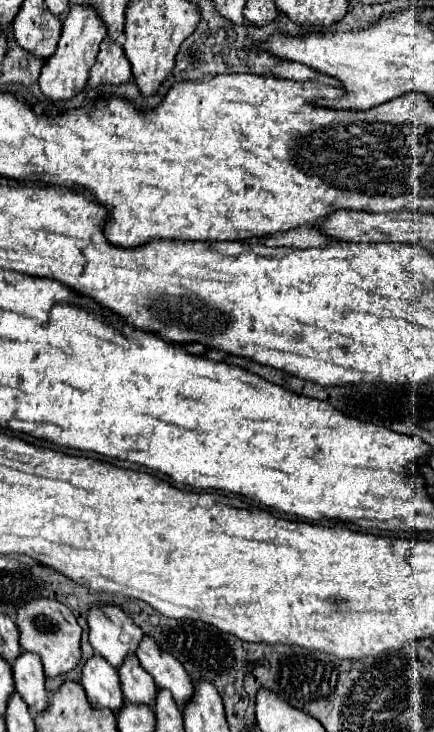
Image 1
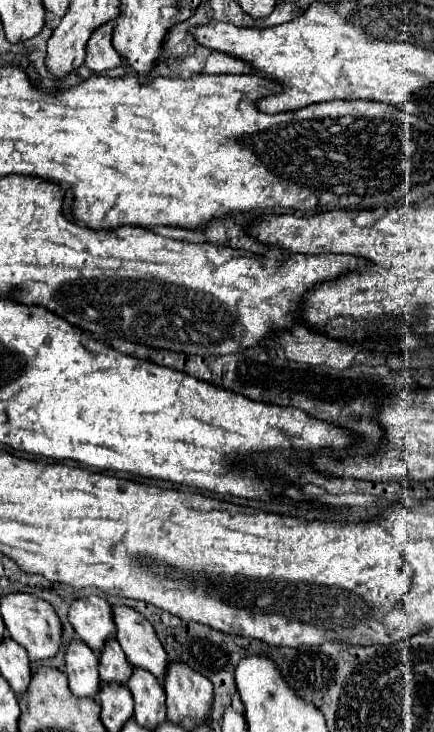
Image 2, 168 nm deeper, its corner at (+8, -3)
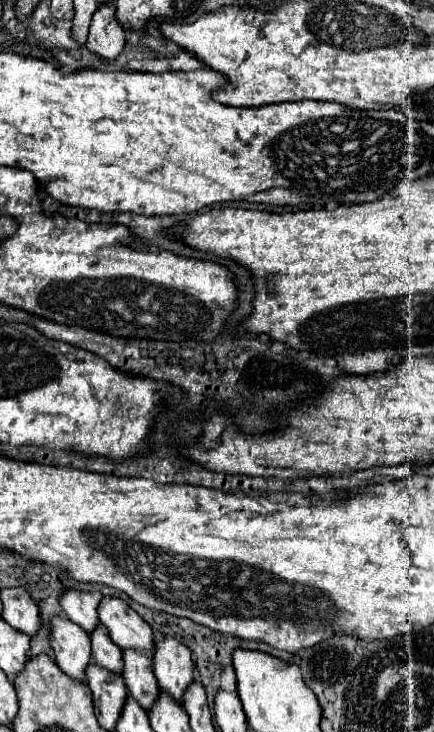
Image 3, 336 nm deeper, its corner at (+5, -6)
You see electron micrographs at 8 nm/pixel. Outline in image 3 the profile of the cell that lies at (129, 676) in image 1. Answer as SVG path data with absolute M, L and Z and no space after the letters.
M97 624L95 630L89 634L91 638L91 652L93 652L93 662L115 672L121 674L123 670L123 658L121 658L121 650L119 646L113 644L113 640L107 634L107 628L103 624Z

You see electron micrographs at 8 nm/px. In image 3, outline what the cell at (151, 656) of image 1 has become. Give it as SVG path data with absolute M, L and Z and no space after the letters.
M103 596L99 602L99 620L107 626L111 640L119 648L153 652L151 626L125 600Z

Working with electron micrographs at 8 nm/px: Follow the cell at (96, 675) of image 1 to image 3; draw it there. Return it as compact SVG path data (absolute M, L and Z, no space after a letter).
M53 616L51 626L49 626L49 644L55 652L55 662L57 666L73 680L85 680L85 668L91 662L91 640L89 634L77 626L75 622L71 622L69 618L61 618L61 616Z

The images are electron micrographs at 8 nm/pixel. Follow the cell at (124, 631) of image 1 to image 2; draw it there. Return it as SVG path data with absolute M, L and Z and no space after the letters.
M90 595L72 603L68 621L72 623L76 635L96 653L100 653L104 643L116 635L112 605L98 595Z

